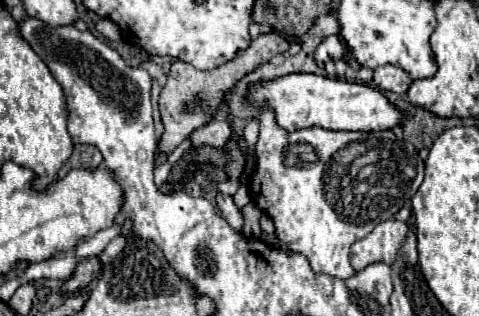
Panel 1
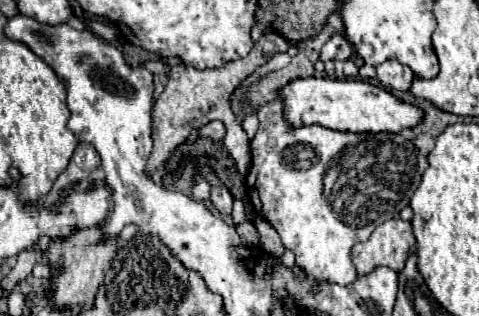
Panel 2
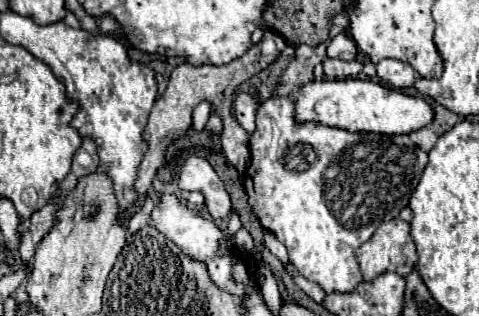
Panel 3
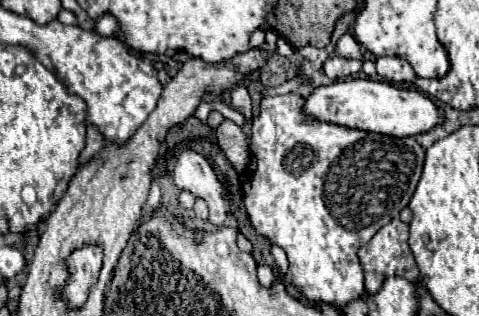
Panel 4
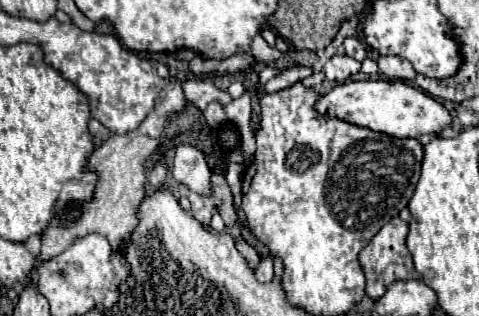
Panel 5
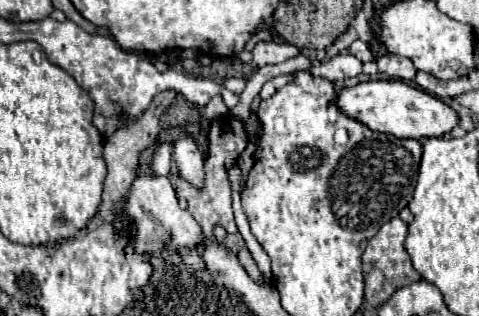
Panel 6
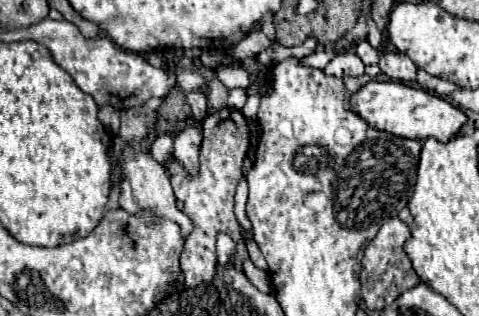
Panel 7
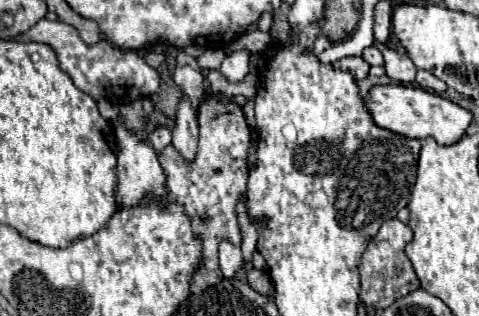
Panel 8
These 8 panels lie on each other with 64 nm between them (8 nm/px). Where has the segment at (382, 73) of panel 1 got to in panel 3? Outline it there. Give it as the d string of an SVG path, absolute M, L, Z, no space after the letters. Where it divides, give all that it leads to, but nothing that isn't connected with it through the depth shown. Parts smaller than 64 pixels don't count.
M382 60L378 66L378 76L382 82L390 84L392 88L408 88L414 84L414 78L416 78L416 72L410 64L406 62L400 62L400 60Z

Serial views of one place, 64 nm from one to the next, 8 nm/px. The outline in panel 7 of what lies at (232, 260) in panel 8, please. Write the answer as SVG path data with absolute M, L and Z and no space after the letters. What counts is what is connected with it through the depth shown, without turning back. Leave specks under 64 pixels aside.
M224 232L218 234L216 252L218 252L218 262L220 264L228 264L232 260L232 256L234 256L236 250L234 250L234 242L232 242L232 238L228 234L224 234Z

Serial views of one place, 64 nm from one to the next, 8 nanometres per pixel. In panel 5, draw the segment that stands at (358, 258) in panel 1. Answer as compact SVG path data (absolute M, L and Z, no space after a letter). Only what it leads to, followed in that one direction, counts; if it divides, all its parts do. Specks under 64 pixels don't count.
M392 218L388 224L380 228L380 232L362 248L360 252L360 264L366 274L366 294L372 300L378 300L388 284L392 280L420 280L420 272L412 264L412 256L406 248L406 236L408 236L408 224L400 218Z

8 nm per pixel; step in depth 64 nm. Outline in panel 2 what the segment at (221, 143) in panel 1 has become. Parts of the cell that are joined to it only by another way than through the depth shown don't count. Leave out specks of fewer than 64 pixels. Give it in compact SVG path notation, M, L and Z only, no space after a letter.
M218 120L208 122L204 128L200 128L200 136L202 136L202 138L210 138L210 140L214 140L214 142L220 142L220 140L224 138L224 134L226 134L226 128L224 128L224 124L218 122Z

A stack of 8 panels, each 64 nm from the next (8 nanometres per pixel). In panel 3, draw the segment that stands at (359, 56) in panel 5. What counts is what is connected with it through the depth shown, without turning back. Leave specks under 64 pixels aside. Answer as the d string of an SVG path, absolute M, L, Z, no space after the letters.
M338 34L332 38L330 46L326 48L326 54L330 58L340 58L340 60L354 60L356 58L356 44L348 34Z

